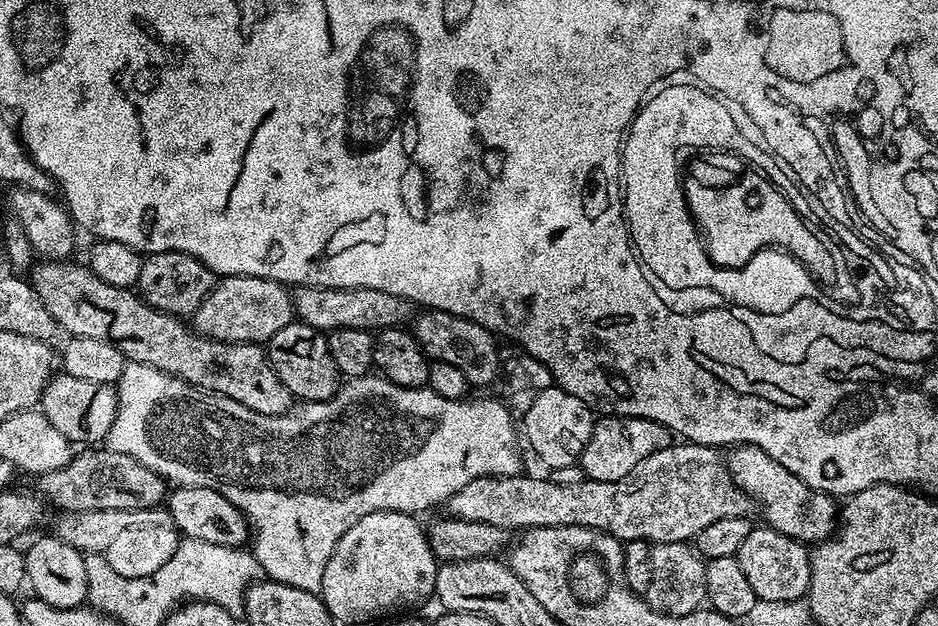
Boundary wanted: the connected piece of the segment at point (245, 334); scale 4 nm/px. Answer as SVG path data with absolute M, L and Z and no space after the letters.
M225 276L217 281L190 320L197 333L211 340L266 344L278 330L293 323L294 317L292 295L285 285L257 276Z

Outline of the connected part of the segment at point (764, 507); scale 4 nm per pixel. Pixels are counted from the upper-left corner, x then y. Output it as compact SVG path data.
M742 444L727 453L726 463L732 481L748 496L749 501L760 503L763 523L778 530L805 546L815 546L827 540L838 527L838 504L833 497L824 492L815 492L802 478L790 474L786 466L774 462L770 454L752 444Z

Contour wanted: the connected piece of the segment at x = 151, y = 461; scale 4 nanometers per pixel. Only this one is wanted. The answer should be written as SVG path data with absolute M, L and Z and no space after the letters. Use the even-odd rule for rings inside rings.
M125 363L122 370L122 378L114 385L116 390L116 417L114 426L110 426L107 447L113 448L116 452L130 454L142 466L157 472L163 476L165 481L175 482L180 486L191 486L194 488L213 488L218 490L250 521L251 531L254 539L251 541L250 550L258 558L261 573L269 580L277 580L286 586L298 586L298 590L319 593L322 586L322 574L326 562L330 562L330 554L334 554L334 546L366 514L371 512L406 512L409 514L421 514L427 508L435 504L443 505L466 482L474 482L474 478L483 476L515 476L521 471L520 456L512 447L516 444L516 432L512 429L514 417L508 407L499 398L492 400L451 400L442 398L432 388L403 388L394 382L390 382L385 376L369 374L366 376L354 376L345 379L340 389L329 400L309 400L297 403L280 416L267 416L258 414L242 402L234 402L234 398L217 396L215 392L206 392L203 388L196 388L180 380L176 376L166 374L154 366L145 364Z

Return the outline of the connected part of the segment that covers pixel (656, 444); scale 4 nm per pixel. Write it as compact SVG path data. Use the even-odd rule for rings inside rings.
M604 414L595 421L590 440L582 450L578 461L578 468L589 480L598 482L618 482L626 478L650 454L662 450L667 444L673 443L673 433L666 426L653 420L638 418L637 416L613 416Z

